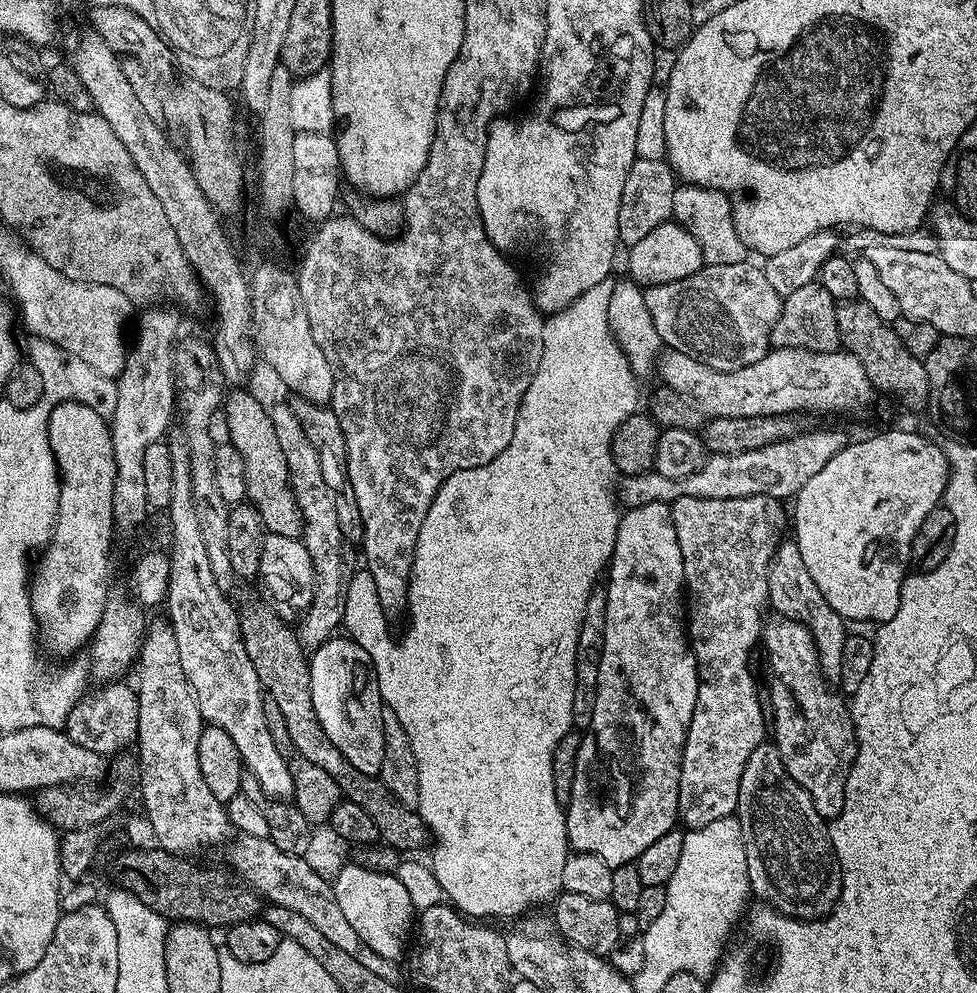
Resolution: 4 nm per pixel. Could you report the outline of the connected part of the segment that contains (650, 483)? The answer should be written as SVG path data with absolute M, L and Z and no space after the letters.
M822 428L818 432L801 430L782 442L774 442L756 450L734 454L712 454L704 465L686 478L666 478L656 471L624 476L618 484L618 500L625 509L637 508L650 502L671 502L683 496L694 498L746 498L747 496L773 496L781 502L795 497L797 492L850 443L850 436Z

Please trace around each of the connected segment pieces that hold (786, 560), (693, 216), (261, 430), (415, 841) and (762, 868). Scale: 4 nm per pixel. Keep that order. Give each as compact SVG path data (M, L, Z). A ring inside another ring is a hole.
M795 539L786 540L777 543L776 553L772 555L772 564L768 568L768 603L771 611L776 611L773 613L797 620L810 630L818 654L820 672L829 684L839 685L842 678L842 650L850 635L849 629L844 629L847 628L846 621L837 614L834 606L830 606L830 602L826 602L826 598L822 598L822 590L818 590L814 578L810 578L810 570L806 570L806 562L802 562L802 554Z
M681 183L674 190L672 220L683 226L694 238L694 242L698 242L704 255L704 264L734 266L749 259L747 246L742 238L738 238L738 230L732 217L732 202L726 192L719 192L717 188L703 188L697 184Z
M232 390L225 395L222 409L226 414L227 425L230 428L229 444L232 444L238 454L242 454L242 462L246 462L246 497L247 503L253 504L264 523L265 533L282 534L282 538L301 539L304 534L304 519L302 510L294 498L294 490L288 485L288 471L286 470L286 454L282 454L282 445L278 443L278 434L274 434L272 413L256 396L251 396L244 390Z
M263 599L248 600L244 605L239 605L240 633L246 646L246 654L250 654L250 662L254 662L254 670L258 670L261 689L266 690L267 695L278 702L278 710L282 710L282 718L286 721L286 730L290 734L290 742L295 755L302 758L310 758L334 782L338 782L338 790L343 799L354 802L354 806L362 806L366 814L378 826L383 843L391 844L397 850L404 848L416 848L420 844L420 832L422 833L422 821L416 808L408 808L379 778L370 774L362 774L346 762L342 750L326 738L322 726L318 722L318 714L314 714L314 698L310 694L310 663L304 647L300 644L299 635L287 628L285 621L275 612L272 605Z
M775 743L759 744L754 754L750 754L742 770L734 815L739 820L744 835L751 895L755 899L757 896L760 899L757 901L763 902L767 907L798 920L819 920L827 916L840 897L840 863L836 861L832 840L828 836L829 825L818 814L818 810L814 810L810 794L806 794L806 790L788 776L782 754L776 749Z

